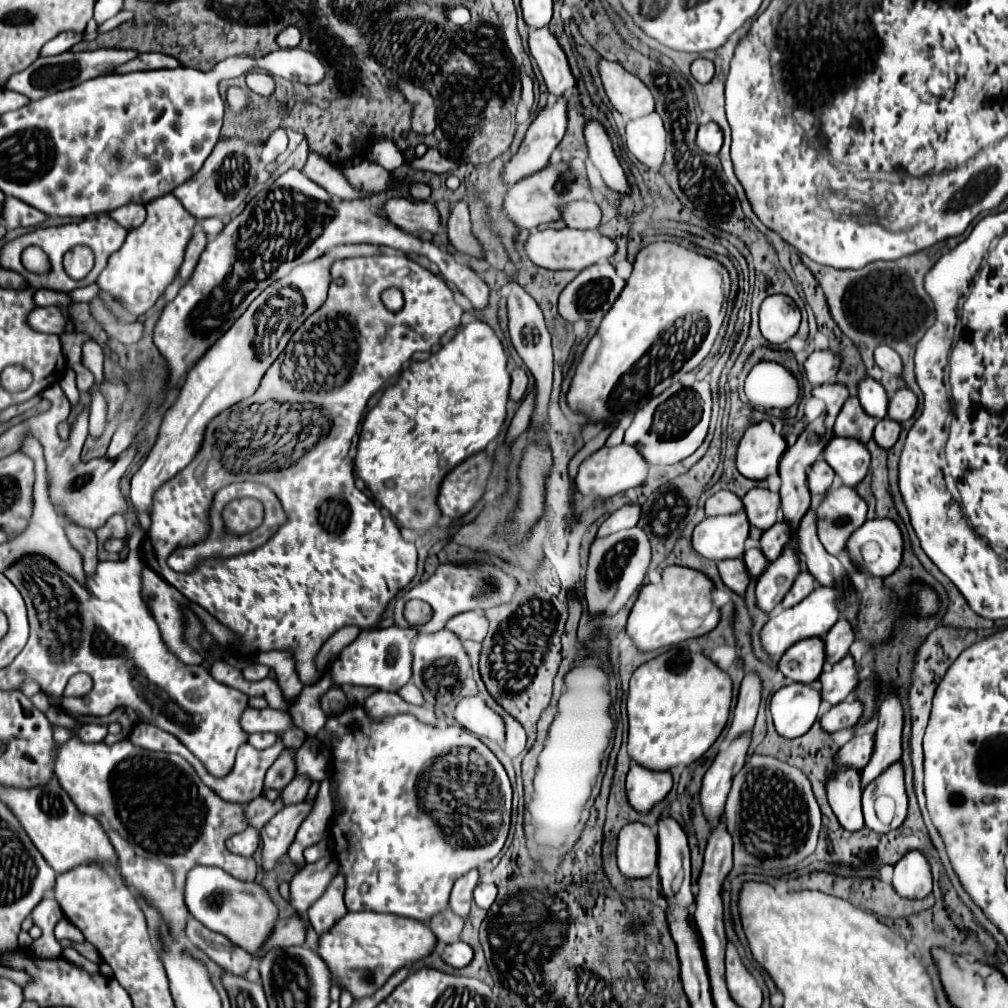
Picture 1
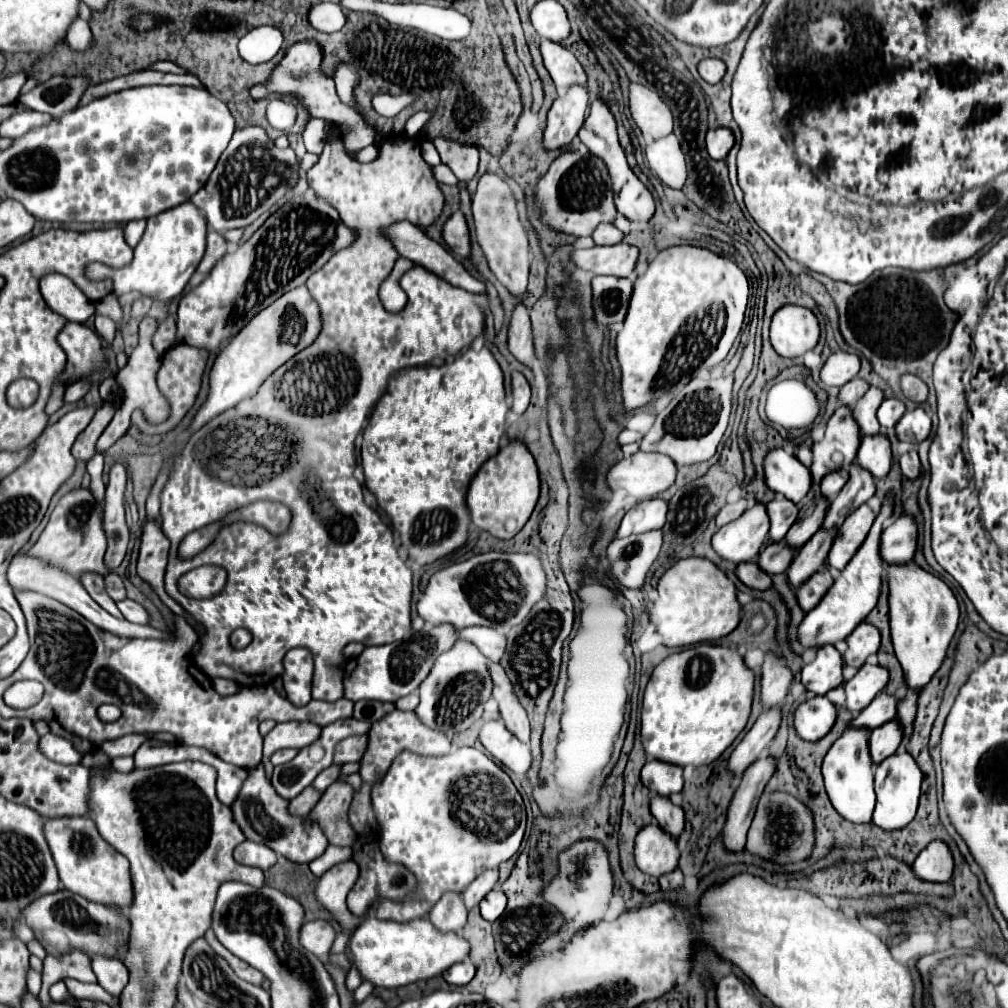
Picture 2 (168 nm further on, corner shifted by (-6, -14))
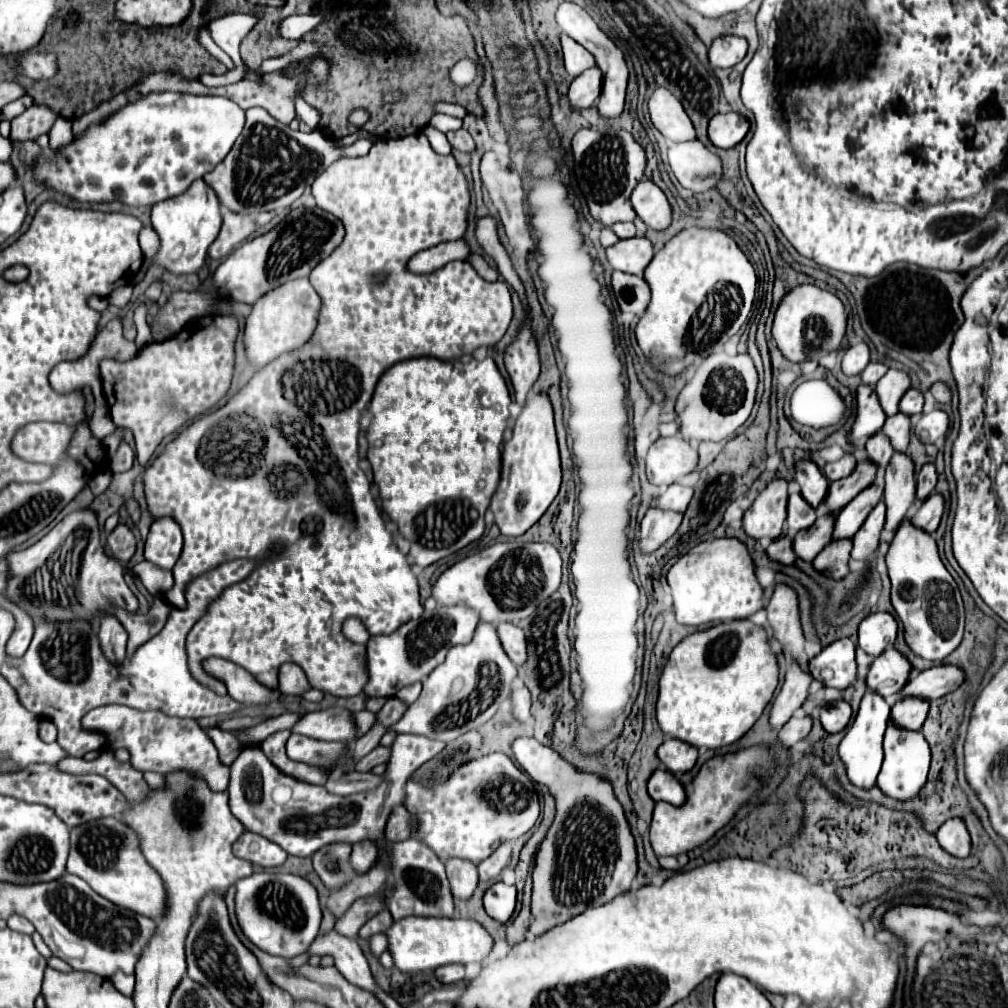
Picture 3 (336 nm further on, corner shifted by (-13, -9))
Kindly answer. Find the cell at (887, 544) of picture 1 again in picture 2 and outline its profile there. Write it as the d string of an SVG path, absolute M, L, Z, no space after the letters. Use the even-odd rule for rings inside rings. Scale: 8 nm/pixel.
M903 513L883 531L881 555L885 563L909 563L917 551L917 521Z

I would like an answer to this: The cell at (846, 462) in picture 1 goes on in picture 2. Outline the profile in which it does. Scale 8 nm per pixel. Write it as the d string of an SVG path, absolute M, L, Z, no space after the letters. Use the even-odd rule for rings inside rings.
M877 433L877 435L865 435L857 453L857 461L861 467L867 467L875 479L881 479L889 473L893 453L891 453L891 441L887 433Z

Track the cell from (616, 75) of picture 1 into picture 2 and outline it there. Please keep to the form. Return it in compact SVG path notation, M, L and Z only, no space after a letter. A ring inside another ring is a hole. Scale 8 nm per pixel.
M631 83L629 105L631 105L631 115L637 127L643 131L643 135L665 137L673 133L673 115L655 91Z

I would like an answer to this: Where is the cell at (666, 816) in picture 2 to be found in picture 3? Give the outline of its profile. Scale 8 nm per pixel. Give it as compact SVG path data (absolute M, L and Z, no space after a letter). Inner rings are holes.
M658 768L656 774L652 774L648 782L648 794L654 802L668 802L676 808L686 802L686 792L680 780L662 768Z

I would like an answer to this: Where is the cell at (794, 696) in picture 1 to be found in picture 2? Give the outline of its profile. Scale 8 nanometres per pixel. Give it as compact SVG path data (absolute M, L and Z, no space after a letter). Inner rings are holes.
M811 697L795 711L797 735L805 741L823 739L837 719L837 709L827 697Z

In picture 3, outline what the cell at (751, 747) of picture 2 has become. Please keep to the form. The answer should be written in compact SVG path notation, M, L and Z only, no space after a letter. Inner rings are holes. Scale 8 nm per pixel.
M794 662L788 664L784 684L770 710L770 728L772 730L780 730L790 720L794 710L802 706L802 702L808 696L810 682L812 682L812 676L806 670L802 670Z

